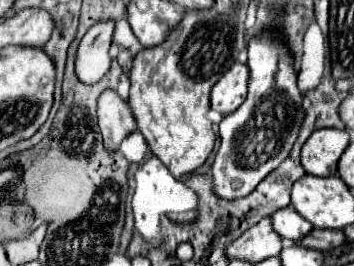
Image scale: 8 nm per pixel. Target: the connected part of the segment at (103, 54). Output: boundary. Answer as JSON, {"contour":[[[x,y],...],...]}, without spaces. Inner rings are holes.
{"contour":[[[101,21],[93,25],[81,39],[75,57],[75,73],[81,83],[95,85],[109,71],[111,57],[107,51],[111,45],[113,29],[115,29],[113,21]]]}

